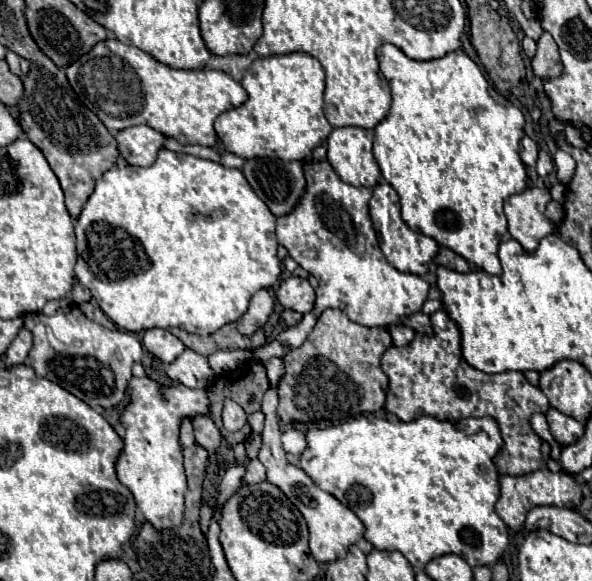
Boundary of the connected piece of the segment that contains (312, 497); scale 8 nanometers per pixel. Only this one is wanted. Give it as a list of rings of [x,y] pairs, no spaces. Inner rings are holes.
[[[270,358],[266,362],[266,372],[268,372],[268,382],[270,382],[270,388],[264,392],[264,400],[262,400],[262,412],[264,412],[264,432],[262,432],[262,448],[258,452],[258,460],[266,466],[268,470],[268,482],[272,482],[274,486],[278,486],[286,496],[288,500],[302,512],[306,524],[308,524],[308,530],[310,530],[310,552],[314,556],[316,562],[332,562],[332,560],[340,560],[348,554],[348,548],[352,544],[356,544],[362,534],[364,534],[364,524],[360,522],[360,518],[350,510],[346,508],[344,504],[340,504],[334,496],[330,496],[328,492],[320,490],[310,478],[308,474],[298,468],[298,466],[292,466],[288,464],[286,460],[286,454],[282,450],[282,444],[280,444],[280,420],[278,420],[278,414],[276,414],[276,408],[278,408],[278,396],[276,396],[276,386],[278,382],[282,380],[284,376],[284,364],[282,364],[282,358]]]

